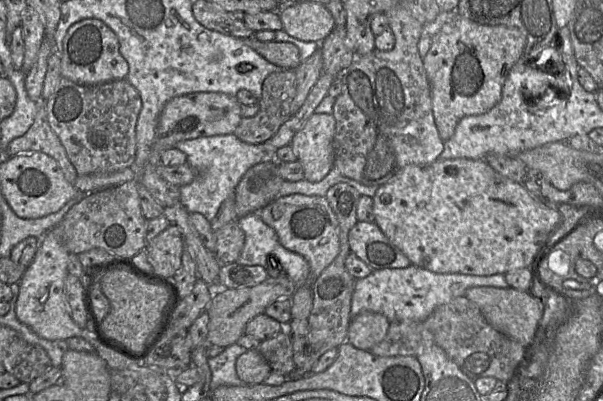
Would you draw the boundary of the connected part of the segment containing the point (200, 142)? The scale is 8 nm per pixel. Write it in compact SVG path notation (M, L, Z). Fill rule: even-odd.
M235 134L181 141L175 148L186 155L185 164L188 164L196 175L191 184L180 187L179 203L189 213L200 213L209 221L217 215L222 203L230 196L234 196L235 188L252 166L275 159L267 155L264 144L248 144L238 139Z

